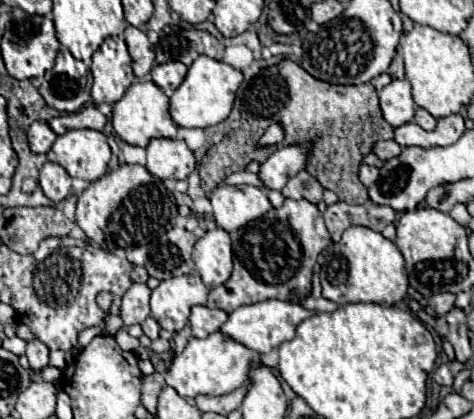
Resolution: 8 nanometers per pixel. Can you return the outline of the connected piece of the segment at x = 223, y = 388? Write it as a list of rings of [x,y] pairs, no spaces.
[[[221,330],[209,334],[207,338],[191,338],[185,346],[183,354],[179,354],[173,364],[169,366],[169,372],[165,376],[167,384],[179,392],[183,398],[195,398],[197,394],[209,394],[209,396],[221,396],[237,390],[245,384],[249,378],[251,362],[257,360],[259,354],[249,350],[247,346],[235,342],[233,338],[221,334]]]

